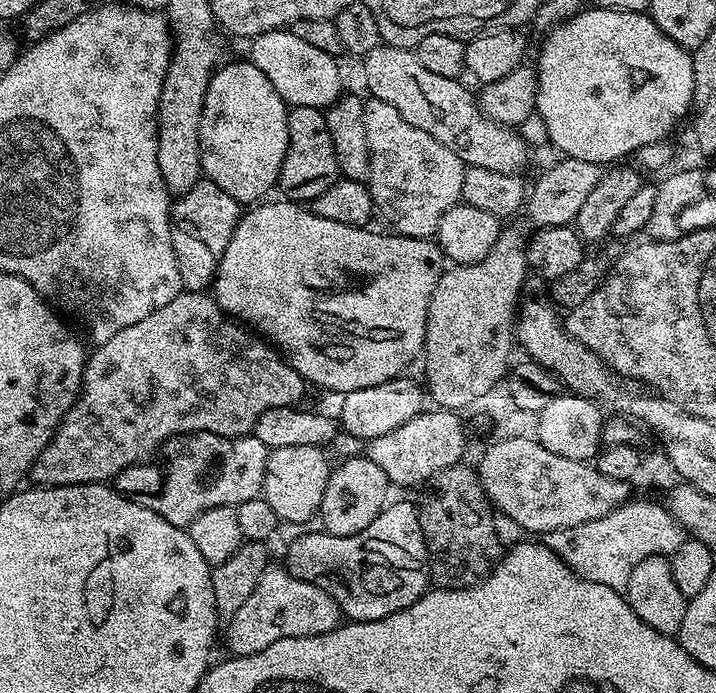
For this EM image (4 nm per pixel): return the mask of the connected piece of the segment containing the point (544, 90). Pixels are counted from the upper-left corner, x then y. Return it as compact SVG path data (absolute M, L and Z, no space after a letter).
M585 7L576 15L565 20L563 24L556 25L547 33L544 45L540 48L540 61L535 61L536 70L536 110L546 122L546 130L551 147L556 147L565 157L581 159L584 162L594 163L599 166L612 166L623 156L631 157L642 146L650 142L671 137L676 123L687 114L688 108L693 107L692 95L694 94L694 70L692 69L692 57L685 49L680 48L652 21L651 15L642 12L619 12L609 8Z

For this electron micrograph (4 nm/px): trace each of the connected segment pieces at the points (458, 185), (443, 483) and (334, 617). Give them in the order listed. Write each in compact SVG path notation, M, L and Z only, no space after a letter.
M371 98L364 100L366 142L370 146L368 189L375 211L392 223L391 231L419 240L435 237L442 216L461 203L462 178L466 165L450 146L430 138L426 130L410 126L394 106Z
M461 462L446 470L438 470L438 474L431 476L427 484L419 489L418 511L422 534L428 547L430 576L441 588L469 588L472 584L480 583L499 564L502 555L502 545L494 530L493 505L480 485L477 469L467 468L466 465Z
M269 566L262 574L258 586L254 586L254 594L250 594L250 598L246 598L246 603L239 608L238 614L234 614L234 618L227 621L229 653L232 656L253 656L266 650L266 646L274 646L274 642L282 642L282 638L321 636L334 630L341 620L340 606L334 602L334 598L330 598L330 594L326 594L326 590L305 580L294 578L288 572L287 567Z

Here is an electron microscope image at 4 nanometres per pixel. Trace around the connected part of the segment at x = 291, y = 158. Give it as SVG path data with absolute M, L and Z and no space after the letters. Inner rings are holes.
M310 106L289 107L288 145L286 158L280 167L279 191L284 191L281 193L293 201L310 202L339 176L340 167L334 158L334 142L330 142L330 130L326 130L324 112Z

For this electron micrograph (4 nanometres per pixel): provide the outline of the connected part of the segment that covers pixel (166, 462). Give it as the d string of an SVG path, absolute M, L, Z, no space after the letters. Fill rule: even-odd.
M186 432L164 441L151 458L119 472L114 478L114 487L128 500L138 502L138 506L146 506L146 510L154 510L154 514L166 518L166 522L175 528L187 529L194 518L202 514L202 510L214 510L214 506L235 506L261 495L269 451L267 446L251 434L219 436L209 432Z

